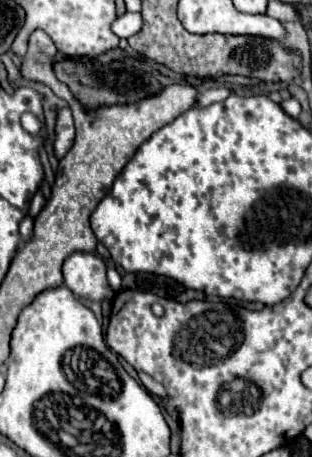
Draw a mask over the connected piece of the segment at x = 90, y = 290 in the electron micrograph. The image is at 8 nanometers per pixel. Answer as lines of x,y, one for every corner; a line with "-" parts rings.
75,252
63,264
65,286
87,300
111,300
113,290
105,278
105,264
91,252

